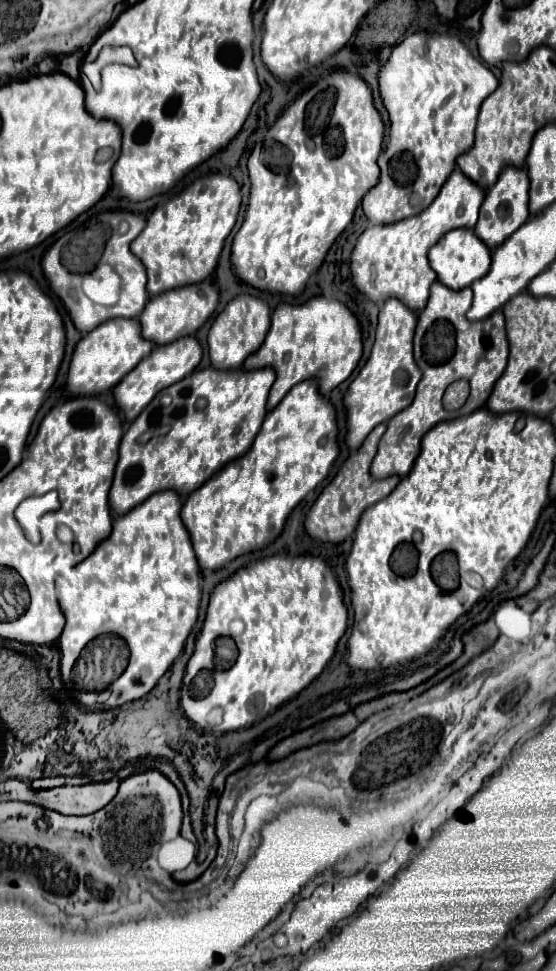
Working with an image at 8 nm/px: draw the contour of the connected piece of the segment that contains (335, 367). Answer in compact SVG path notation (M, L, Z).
M318 294L304 304L280 302L272 314L272 324L266 340L254 354L244 360L244 368L256 370L270 366L276 370L278 376L268 398L268 410L272 410L294 384L308 378L316 378L320 392L330 394L332 388L336 388L354 372L360 358L362 328L356 314L344 302Z

